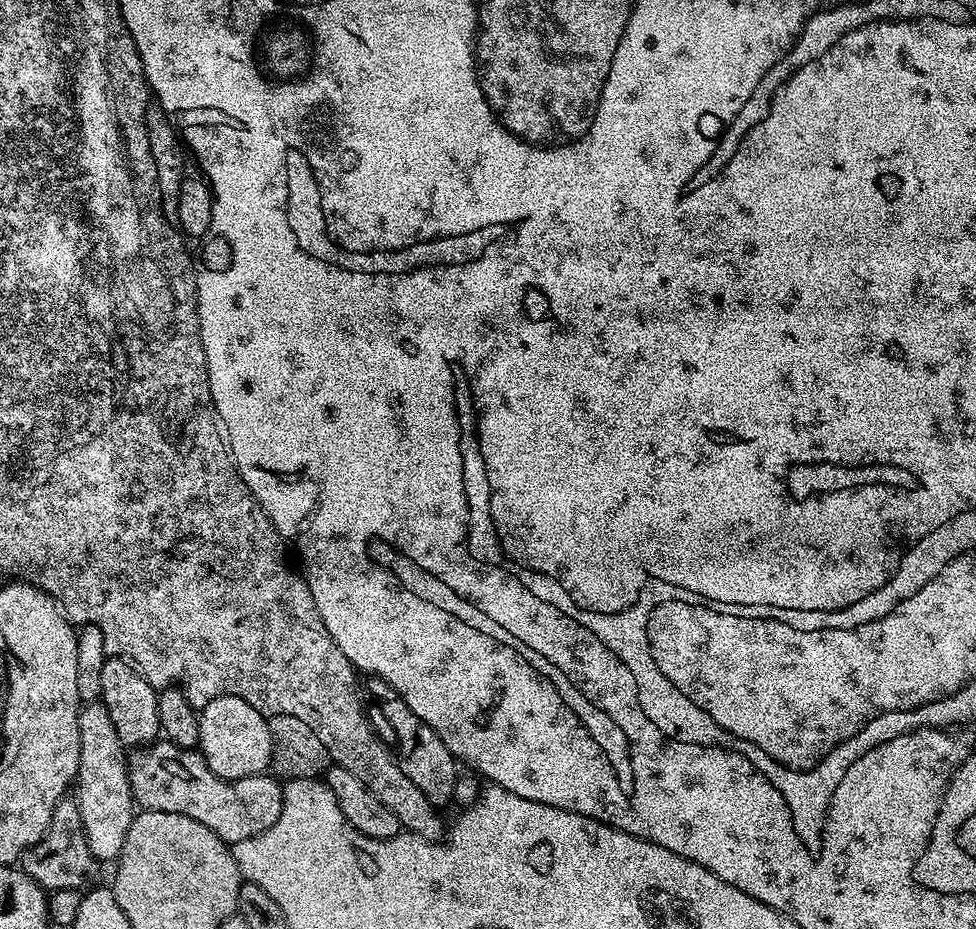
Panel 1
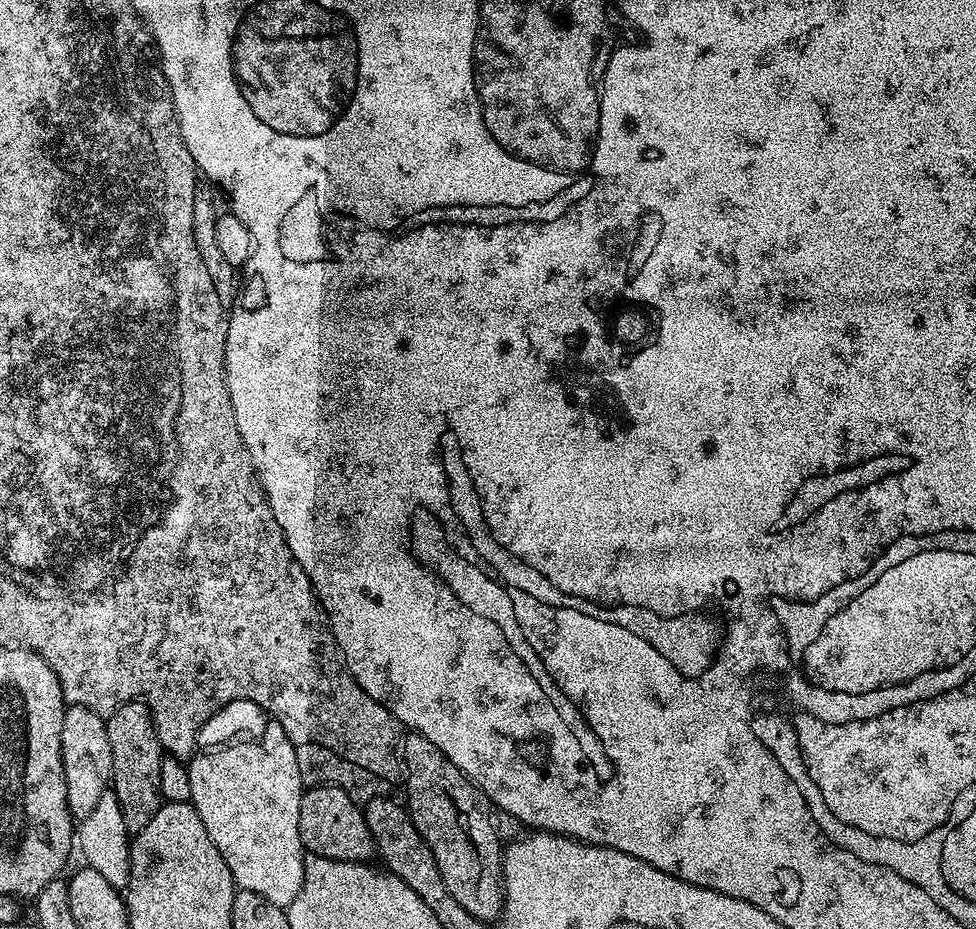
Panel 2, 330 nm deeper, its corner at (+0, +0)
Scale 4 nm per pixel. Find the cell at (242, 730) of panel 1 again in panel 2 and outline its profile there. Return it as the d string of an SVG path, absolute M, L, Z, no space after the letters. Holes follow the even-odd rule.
M269 722L265 734L248 744L232 742L227 746L213 747L201 751L187 761L190 778L190 803L196 809L210 842L218 846L218 854L230 866L230 874L237 889L254 894L262 894L266 902L287 906L294 902L304 881L306 849L298 830L298 814L306 786L298 774L296 745L282 730L282 726Z

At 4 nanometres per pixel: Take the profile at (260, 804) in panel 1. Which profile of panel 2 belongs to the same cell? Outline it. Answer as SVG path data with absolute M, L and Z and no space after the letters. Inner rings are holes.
M335 784L309 787L305 791L298 814L298 830L305 849L313 856L368 862L376 852L376 844L367 828L363 811L356 801L350 799L346 790L336 787Z

